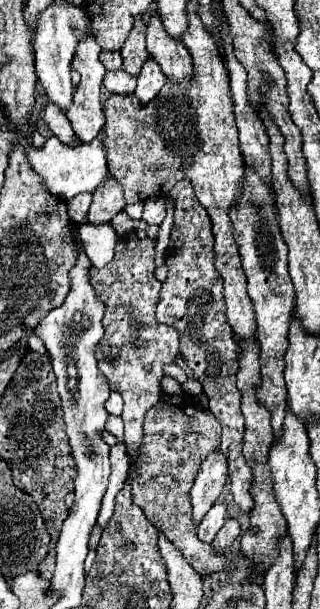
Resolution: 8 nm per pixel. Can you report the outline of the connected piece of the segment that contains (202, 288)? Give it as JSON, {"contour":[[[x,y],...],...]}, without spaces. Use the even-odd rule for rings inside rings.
{"contour":[[[190,180],[176,182],[176,186],[170,190],[170,196],[176,202],[174,228],[166,250],[168,278],[160,290],[156,320],[178,330],[180,354],[186,366],[192,370],[194,378],[204,386],[204,394],[208,396],[208,410],[222,424],[220,450],[228,458],[230,492],[238,508],[248,514],[254,508],[254,500],[250,496],[252,472],[242,456],[244,416],[240,412],[240,390],[236,388],[236,370],[238,370],[236,358],[240,348],[226,320],[222,278],[214,268],[212,224],[210,224],[210,216],[194,196],[194,188]]]}

